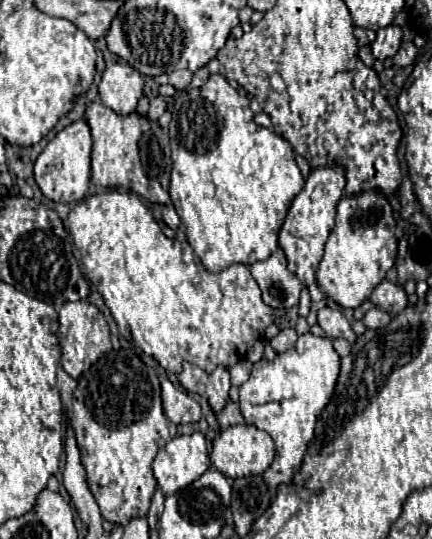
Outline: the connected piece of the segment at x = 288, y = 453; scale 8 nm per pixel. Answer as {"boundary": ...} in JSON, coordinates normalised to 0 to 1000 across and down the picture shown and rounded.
{"boundary":[[[706,618],[674,647],[646,655],[632,670],[595,670],[576,703],[553,718],[553,763],[567,785],[618,800],[637,822],[634,853],[609,879],[627,915],[639,915],[650,896],[674,896],[678,874],[697,863],[711,822],[725,811],[729,781],[771,733],[780,696],[785,659],[771,636],[757,625]]]}

